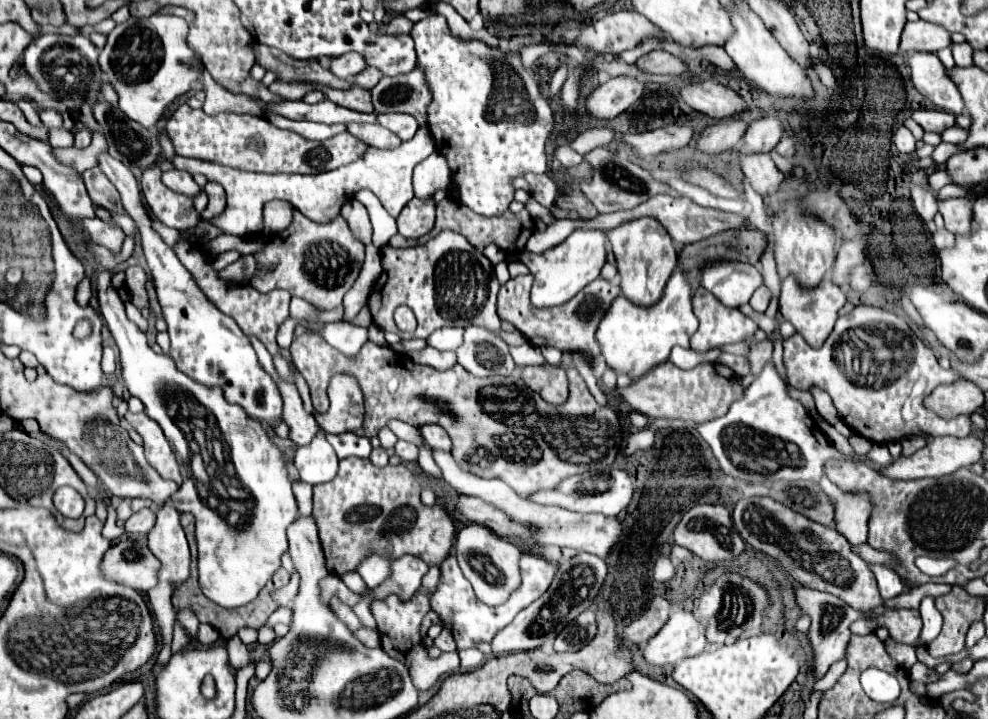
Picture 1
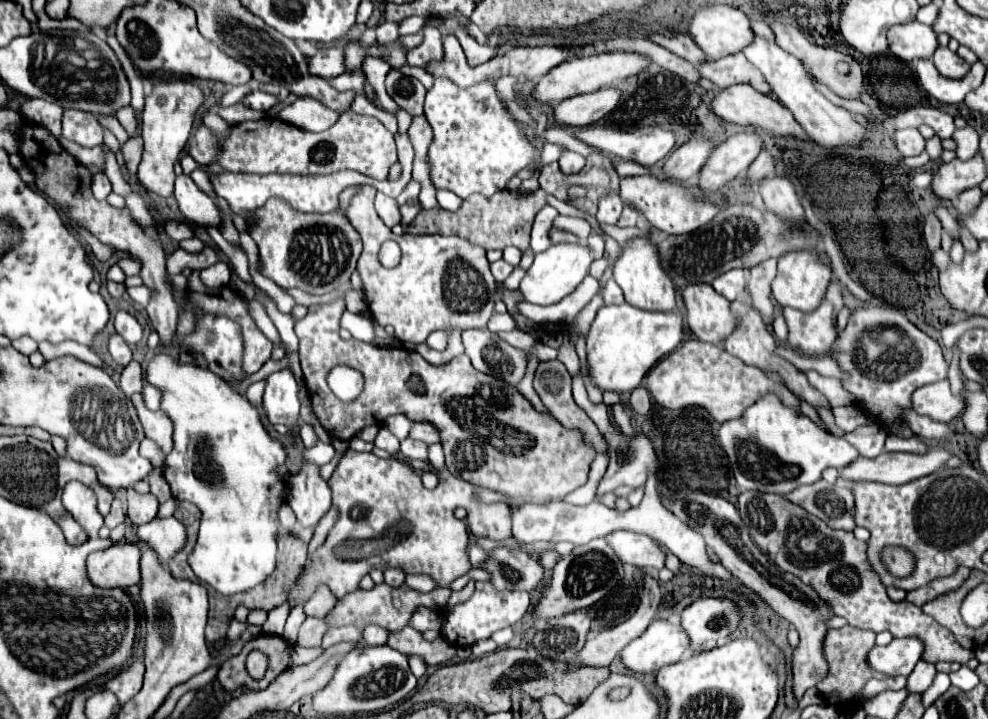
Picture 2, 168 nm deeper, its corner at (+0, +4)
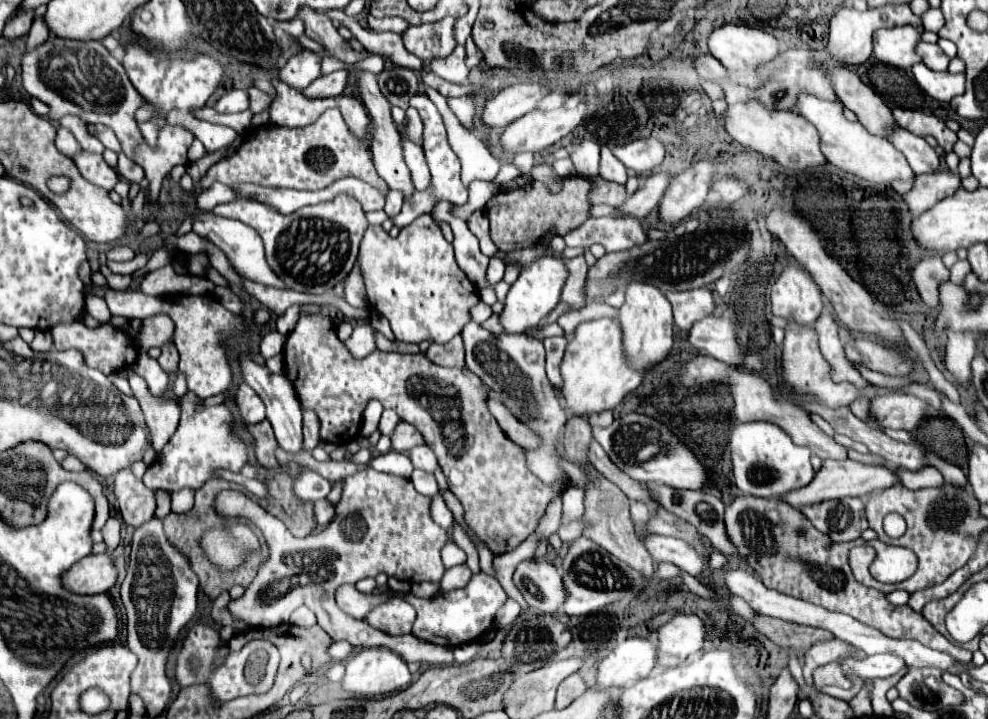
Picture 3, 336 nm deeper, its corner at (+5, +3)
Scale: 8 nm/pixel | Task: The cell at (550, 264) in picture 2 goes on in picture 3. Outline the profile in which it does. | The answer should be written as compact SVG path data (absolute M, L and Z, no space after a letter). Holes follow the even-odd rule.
M540 258L538 262L522 268L518 280L510 286L510 292L508 292L506 304L504 304L504 312L500 314L500 322L506 330L506 334L508 332L520 334L530 326L540 324L548 316L548 312L552 312L558 306L568 274L570 272L568 272L566 264L558 258Z

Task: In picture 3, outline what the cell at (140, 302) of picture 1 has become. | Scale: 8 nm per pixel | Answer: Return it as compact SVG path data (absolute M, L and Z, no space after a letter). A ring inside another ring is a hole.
M114 246L106 256L108 256L108 260L124 262L124 260L132 260L134 258L134 250L128 248L128 246Z

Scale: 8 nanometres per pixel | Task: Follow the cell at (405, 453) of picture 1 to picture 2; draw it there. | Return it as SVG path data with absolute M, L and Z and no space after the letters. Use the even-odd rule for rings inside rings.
M405 439L401 441L401 453L409 459L423 459L427 461L427 445L421 441L413 441L413 439Z

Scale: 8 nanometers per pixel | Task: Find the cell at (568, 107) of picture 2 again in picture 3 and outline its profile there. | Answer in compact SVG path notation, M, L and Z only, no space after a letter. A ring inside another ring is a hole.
M586 104L576 108L558 110L534 110L516 122L508 124L500 136L502 146L512 152L542 152L544 148L556 144L560 138L570 134L586 116Z

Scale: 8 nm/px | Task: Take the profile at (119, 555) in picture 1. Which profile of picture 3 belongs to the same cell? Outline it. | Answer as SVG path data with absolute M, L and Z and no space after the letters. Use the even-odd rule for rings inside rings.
M92 554L78 560L64 576L62 582L76 594L102 594L108 592L118 578L118 568L108 554Z

